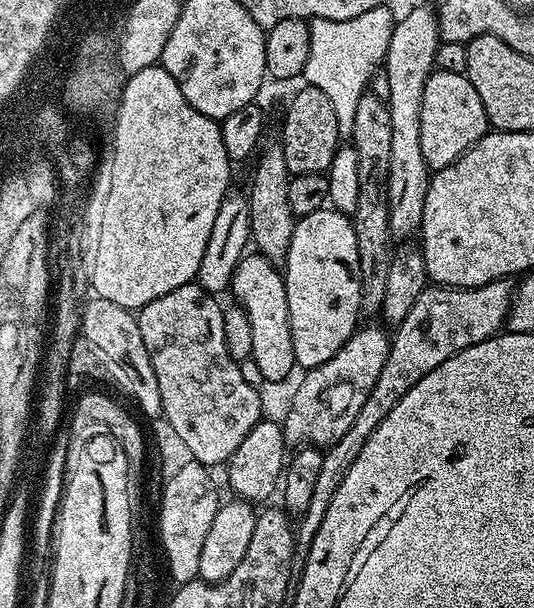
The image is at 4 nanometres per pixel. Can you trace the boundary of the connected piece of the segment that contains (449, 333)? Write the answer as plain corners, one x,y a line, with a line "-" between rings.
495,280
477,288
428,286
418,295
406,318
391,333
386,366
382,366
382,374
378,374
374,390
370,390
366,402
362,402
358,418
354,418
350,430
346,430
346,434
342,434
342,438
338,438
338,442
324,452
322,470
318,470
318,483
314,486
314,498
310,498
310,506
299,517
296,528
296,545
292,559
293,577
299,578
302,574
306,558
310,554
310,546
314,542
314,534
318,534
318,526
322,526
322,518
326,518
330,498
338,494
338,486
342,478
346,478
350,466
354,466
358,450
366,446
370,434
378,430
382,418
386,418
386,414
390,414
390,410
398,406
402,394
406,394
410,386
426,378
426,374
430,374
434,366
442,366
446,358
497,335
505,327
513,295
514,288
508,280

